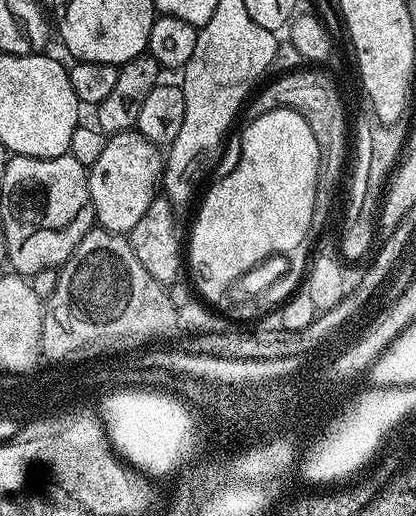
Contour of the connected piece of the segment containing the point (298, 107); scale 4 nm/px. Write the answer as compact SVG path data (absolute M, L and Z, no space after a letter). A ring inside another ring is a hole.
M298 68L274 77L270 86L262 85L252 95L247 106L250 119L263 116L269 110L294 110L311 124L315 144L319 144L319 176L317 177L317 199L309 225L310 235L316 236L329 218L329 209L333 206L333 189L341 178L341 169L345 166L345 149L351 146L351 138L345 135L345 106L341 103L341 94L333 87L333 82L317 68ZM309 69L309 70L305 70ZM261 90L261 91L260 91ZM253 102L253 103L252 103Z

